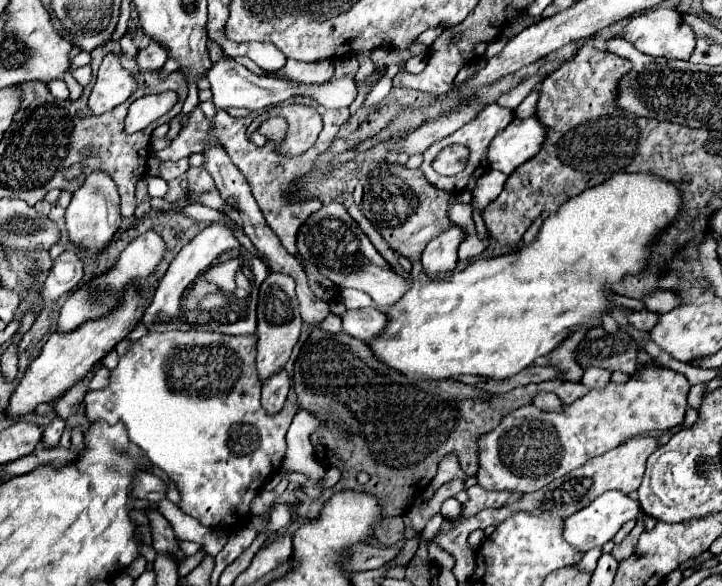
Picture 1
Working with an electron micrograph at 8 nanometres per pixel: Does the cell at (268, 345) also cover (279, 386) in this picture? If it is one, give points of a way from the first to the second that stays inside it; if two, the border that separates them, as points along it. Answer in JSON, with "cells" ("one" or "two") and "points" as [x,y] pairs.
{"cells":"two","points":[[262,383],[265,383],[269,378],[271,378],[271,376],[277,375],[277,372],[280,372],[283,369]]}

